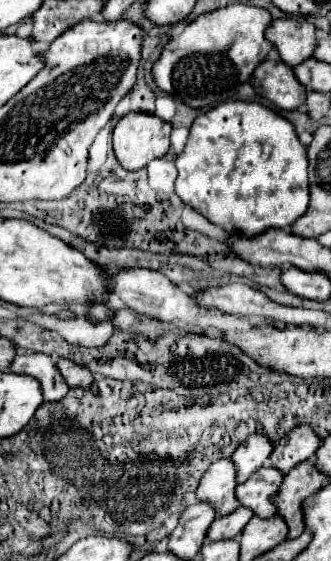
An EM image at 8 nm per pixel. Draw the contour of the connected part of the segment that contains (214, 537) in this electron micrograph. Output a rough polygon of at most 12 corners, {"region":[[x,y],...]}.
{"region":[[238,507],[214,519],[206,539],[238,539],[252,511]]}

